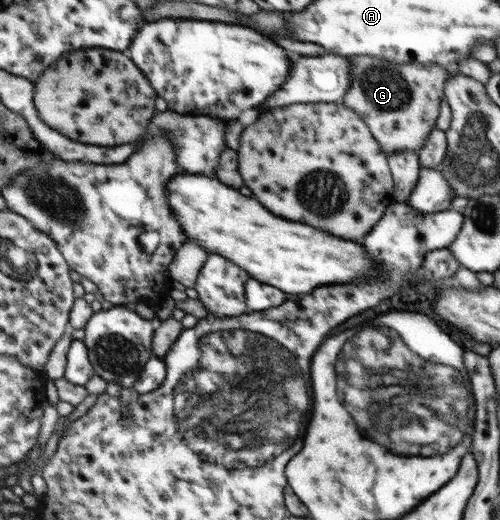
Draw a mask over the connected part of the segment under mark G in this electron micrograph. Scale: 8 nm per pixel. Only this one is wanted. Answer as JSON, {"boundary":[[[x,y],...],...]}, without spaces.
{"boundary":[[[354,55],[350,59],[349,83],[351,84],[349,84],[349,90],[345,92],[342,104],[360,115],[386,154],[421,150],[429,133],[436,128],[440,103],[444,98],[445,82],[449,78],[449,70],[441,64],[433,62],[429,62],[429,64],[421,64],[421,62],[393,63],[388,62],[385,58],[369,55]]]}

